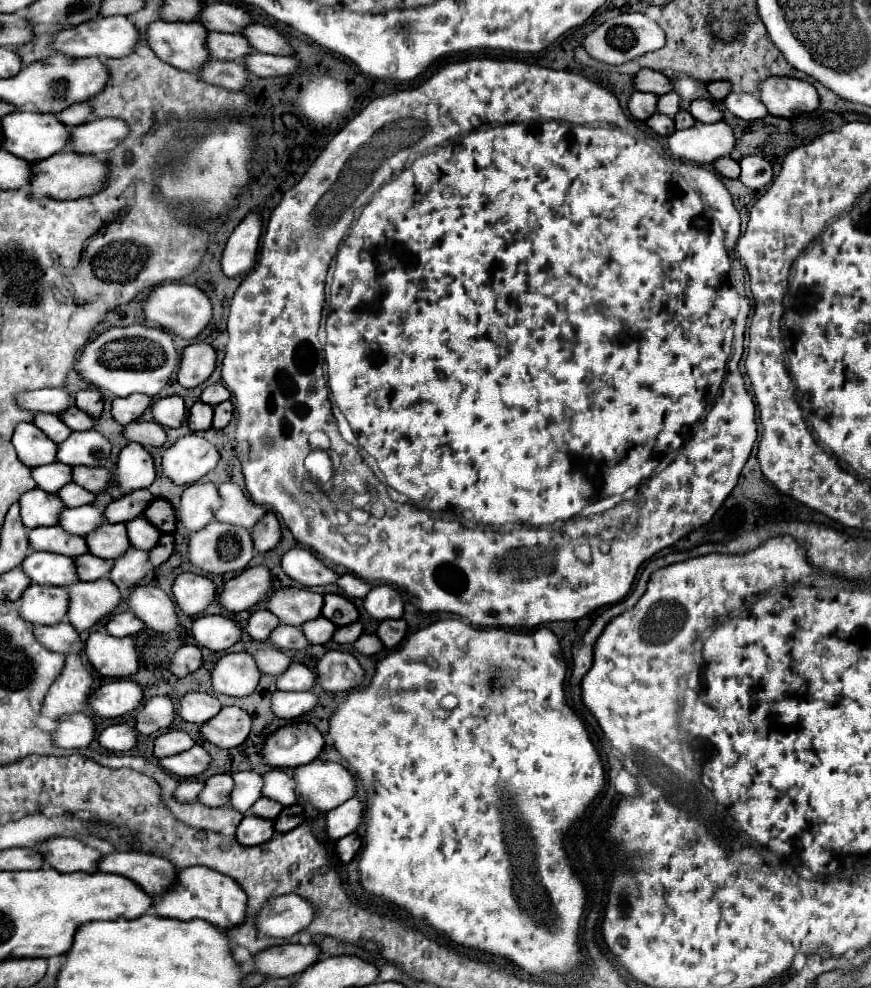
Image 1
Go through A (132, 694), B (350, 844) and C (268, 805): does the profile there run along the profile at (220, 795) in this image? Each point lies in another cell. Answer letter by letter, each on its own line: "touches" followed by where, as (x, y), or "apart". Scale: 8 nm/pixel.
A: apart
B: apart
C: apart

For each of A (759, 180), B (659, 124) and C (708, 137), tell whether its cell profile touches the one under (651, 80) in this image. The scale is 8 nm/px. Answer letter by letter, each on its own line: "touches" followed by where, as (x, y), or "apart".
A: apart
B: apart
C: apart

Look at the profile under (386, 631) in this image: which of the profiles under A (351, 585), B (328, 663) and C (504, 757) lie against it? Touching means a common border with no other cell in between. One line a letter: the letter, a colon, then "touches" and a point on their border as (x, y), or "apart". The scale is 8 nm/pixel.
A: apart
B: apart
C: touches (400, 643)

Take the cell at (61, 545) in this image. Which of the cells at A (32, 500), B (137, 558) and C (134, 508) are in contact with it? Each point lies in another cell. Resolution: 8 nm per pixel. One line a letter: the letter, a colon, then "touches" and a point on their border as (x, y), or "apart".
A: touches (43, 526)
B: apart
C: apart

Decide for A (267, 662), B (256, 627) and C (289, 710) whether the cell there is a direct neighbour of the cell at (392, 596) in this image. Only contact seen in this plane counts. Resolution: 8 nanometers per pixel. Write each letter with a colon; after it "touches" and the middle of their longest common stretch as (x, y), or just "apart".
A: apart
B: apart
C: apart

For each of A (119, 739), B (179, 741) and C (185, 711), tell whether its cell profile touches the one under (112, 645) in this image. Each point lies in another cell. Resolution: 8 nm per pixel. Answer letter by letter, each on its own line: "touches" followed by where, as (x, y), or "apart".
A: apart
B: apart
C: apart

